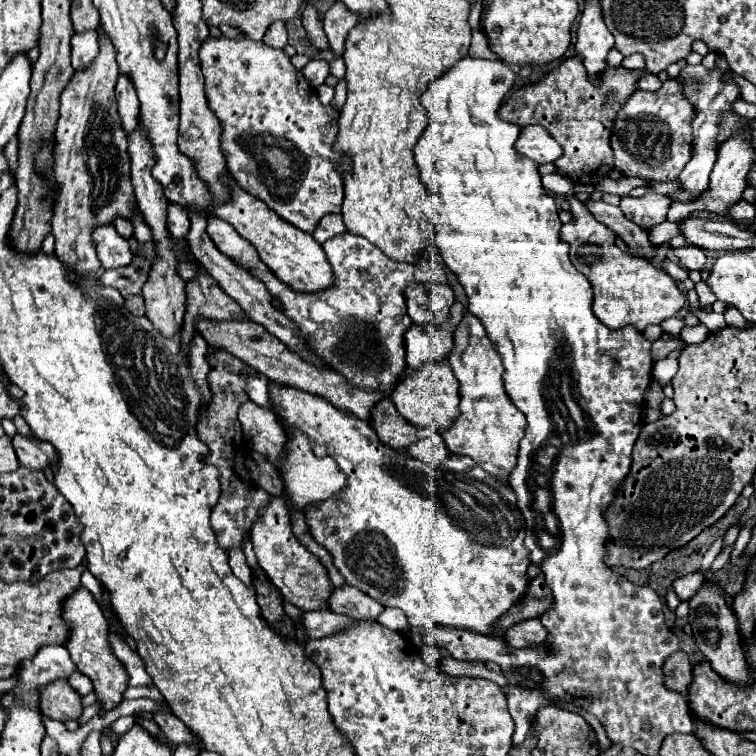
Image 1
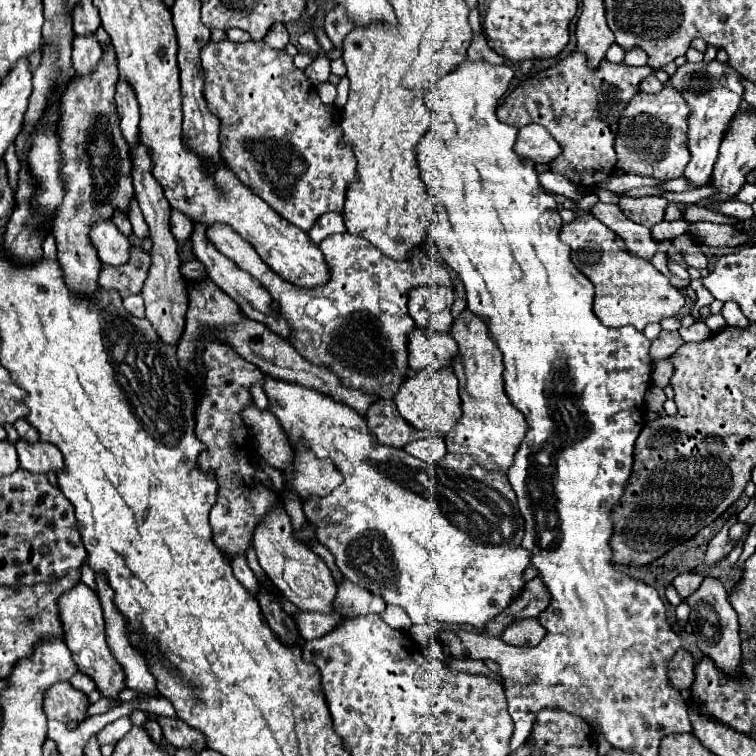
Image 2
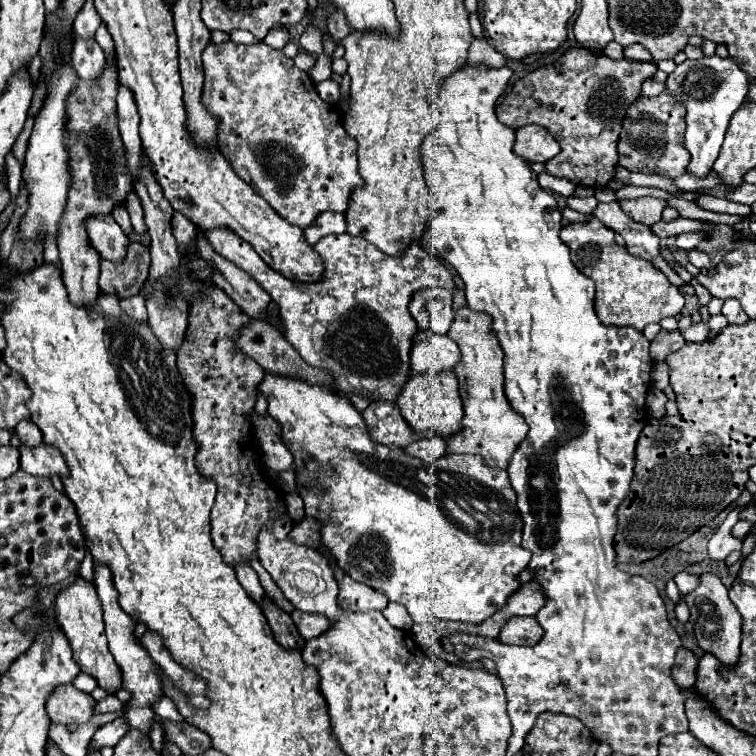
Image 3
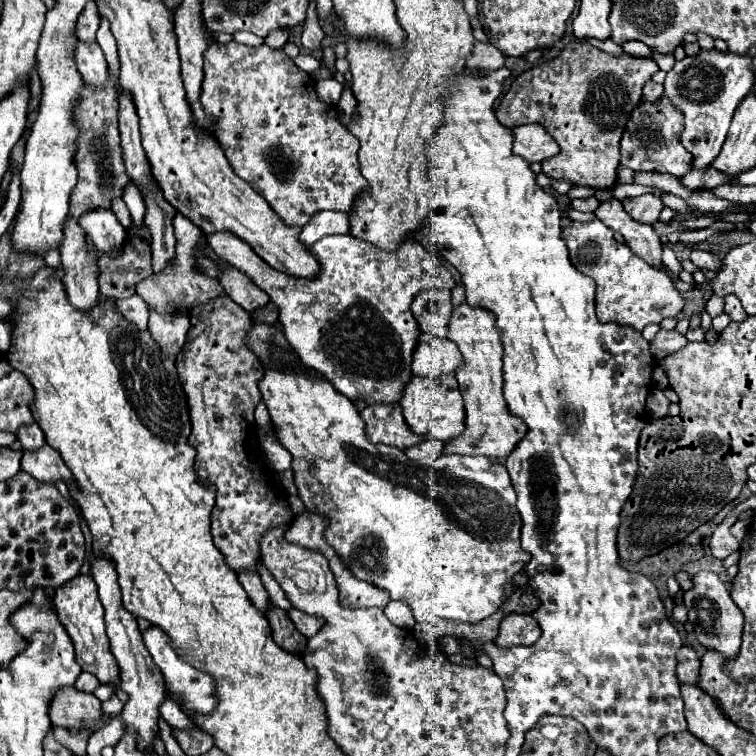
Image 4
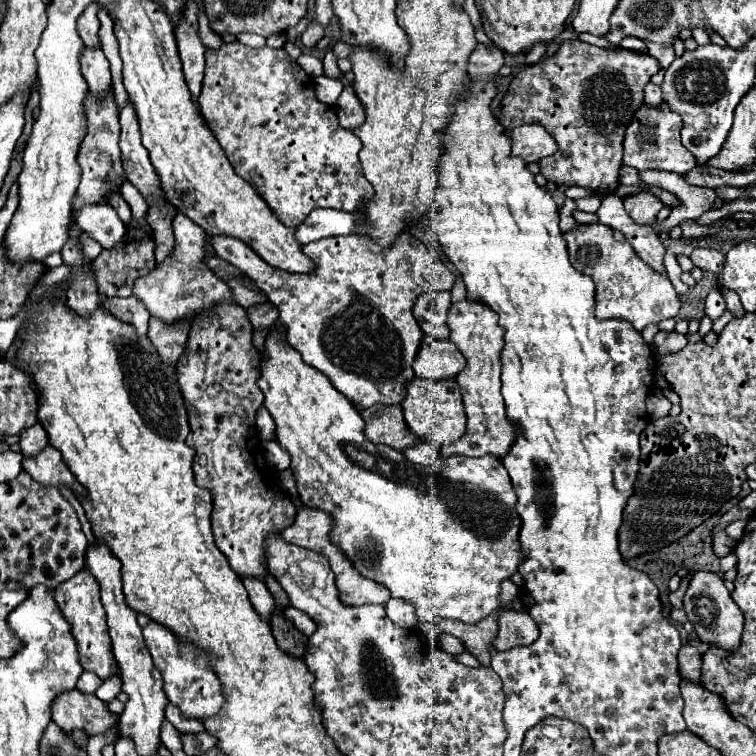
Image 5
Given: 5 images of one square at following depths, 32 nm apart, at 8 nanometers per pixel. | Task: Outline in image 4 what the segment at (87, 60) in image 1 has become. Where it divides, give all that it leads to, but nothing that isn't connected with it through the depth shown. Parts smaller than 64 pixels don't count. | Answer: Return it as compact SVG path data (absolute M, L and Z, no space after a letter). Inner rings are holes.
M82 40L78 42L76 68L82 76L82 80L92 84L92 86L100 86L108 76L108 64L106 64L104 52L96 42L92 42L92 44L82 42Z

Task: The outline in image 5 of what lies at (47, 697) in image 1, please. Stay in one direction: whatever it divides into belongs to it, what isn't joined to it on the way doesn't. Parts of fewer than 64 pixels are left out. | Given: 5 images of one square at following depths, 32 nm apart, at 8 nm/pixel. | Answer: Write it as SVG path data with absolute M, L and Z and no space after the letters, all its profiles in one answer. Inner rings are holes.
M76 688L58 694L52 704L52 720L66 732L82 730L94 736L114 726L116 718L96 694L84 694Z

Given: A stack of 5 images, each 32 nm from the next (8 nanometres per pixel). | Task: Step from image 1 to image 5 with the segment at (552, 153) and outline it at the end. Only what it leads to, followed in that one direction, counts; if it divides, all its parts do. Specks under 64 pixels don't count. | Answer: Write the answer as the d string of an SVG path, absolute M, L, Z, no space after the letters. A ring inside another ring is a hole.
M518 126L512 136L512 154L522 156L526 162L538 162L558 152L558 144L542 126Z

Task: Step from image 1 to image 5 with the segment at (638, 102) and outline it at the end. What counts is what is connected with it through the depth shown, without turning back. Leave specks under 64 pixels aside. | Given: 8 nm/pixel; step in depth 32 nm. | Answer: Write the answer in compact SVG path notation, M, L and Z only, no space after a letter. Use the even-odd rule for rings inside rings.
M662 102L660 106L642 104L634 112L634 118L624 134L622 142L624 166L636 170L668 170L684 176L688 170L692 170L692 154L680 144L680 130L682 130L680 114L676 114L666 102Z

